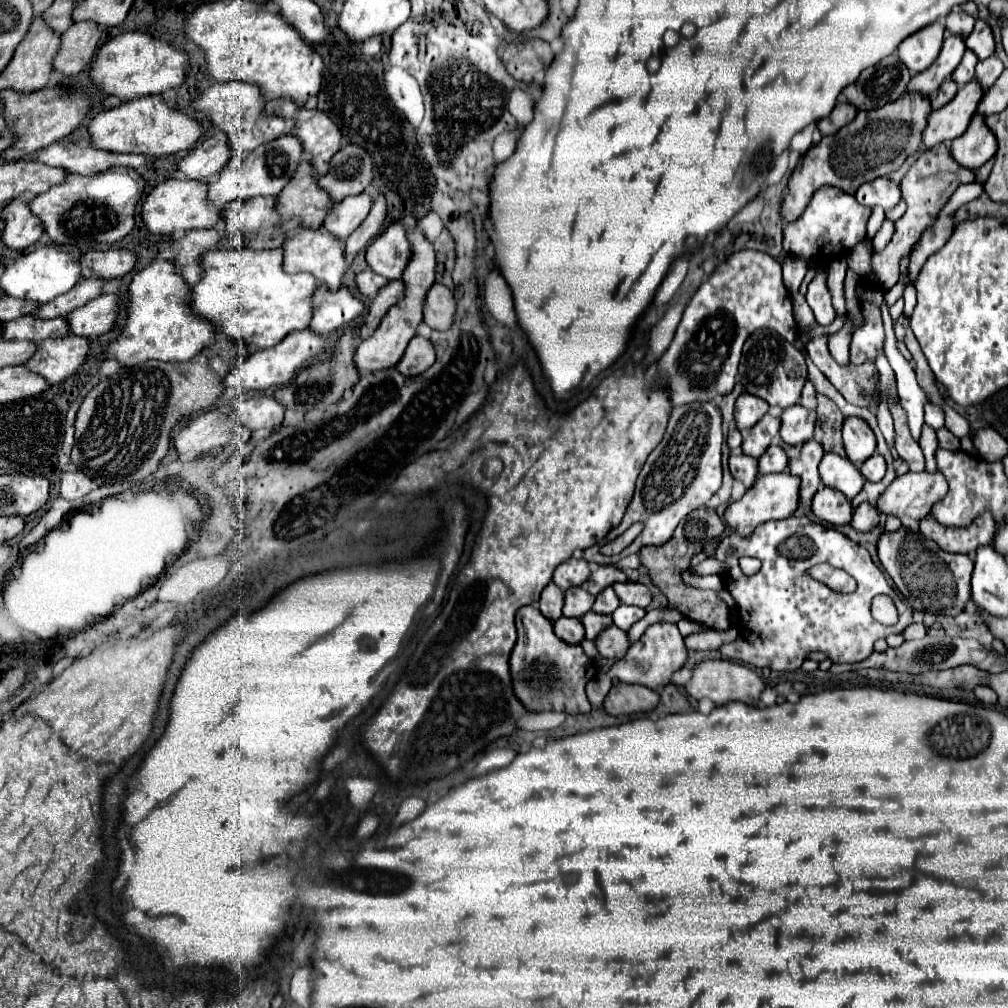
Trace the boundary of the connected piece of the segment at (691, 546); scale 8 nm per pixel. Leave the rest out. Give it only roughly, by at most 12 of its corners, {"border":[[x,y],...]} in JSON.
{"border":[[698,508],[664,546],[638,552],[668,606],[706,628],[728,630],[728,606],[712,590],[680,582],[724,530],[714,510]]}

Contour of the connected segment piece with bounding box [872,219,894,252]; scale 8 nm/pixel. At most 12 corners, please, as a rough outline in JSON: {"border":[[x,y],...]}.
{"border":[[885,219],[872,238],[872,250],[880,250],[890,242],[894,224]]}

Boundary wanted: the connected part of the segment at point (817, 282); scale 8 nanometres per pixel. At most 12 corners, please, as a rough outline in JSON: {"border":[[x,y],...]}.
{"border":[[826,274],[808,284],[806,300],[820,326],[834,322],[836,312],[826,288]]}

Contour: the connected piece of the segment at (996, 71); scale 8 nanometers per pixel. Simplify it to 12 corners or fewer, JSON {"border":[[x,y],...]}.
{"border":[[998,56],[976,64],[974,80],[986,92],[1002,74]]}

